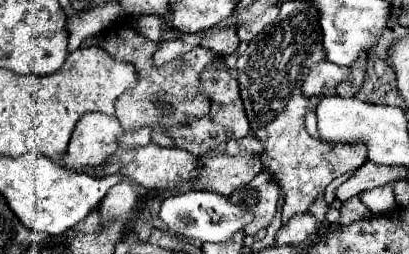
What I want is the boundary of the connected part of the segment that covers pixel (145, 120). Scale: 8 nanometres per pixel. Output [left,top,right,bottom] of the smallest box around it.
[97,19,215,131]

